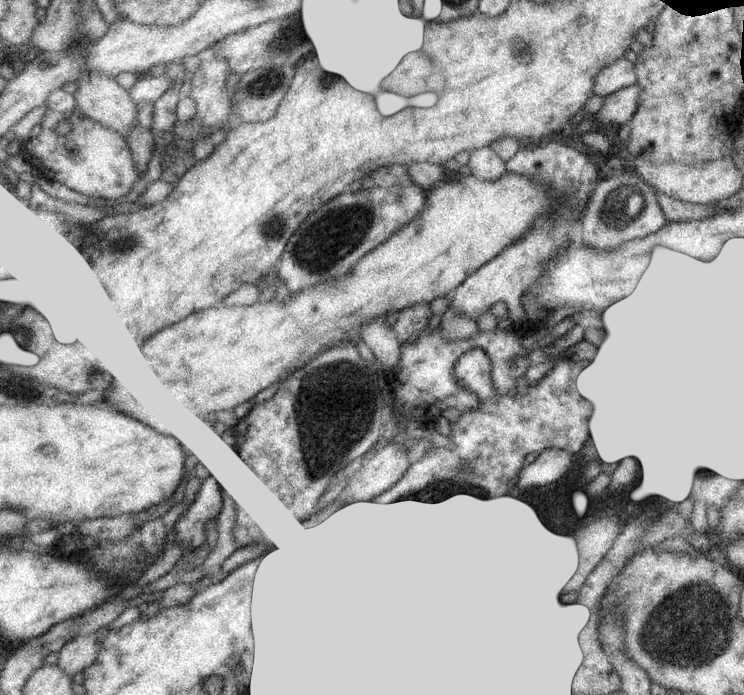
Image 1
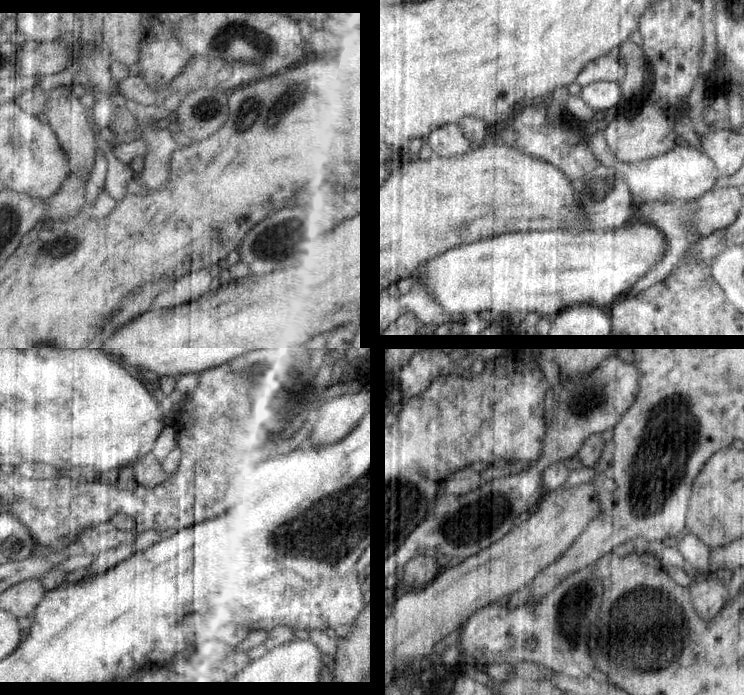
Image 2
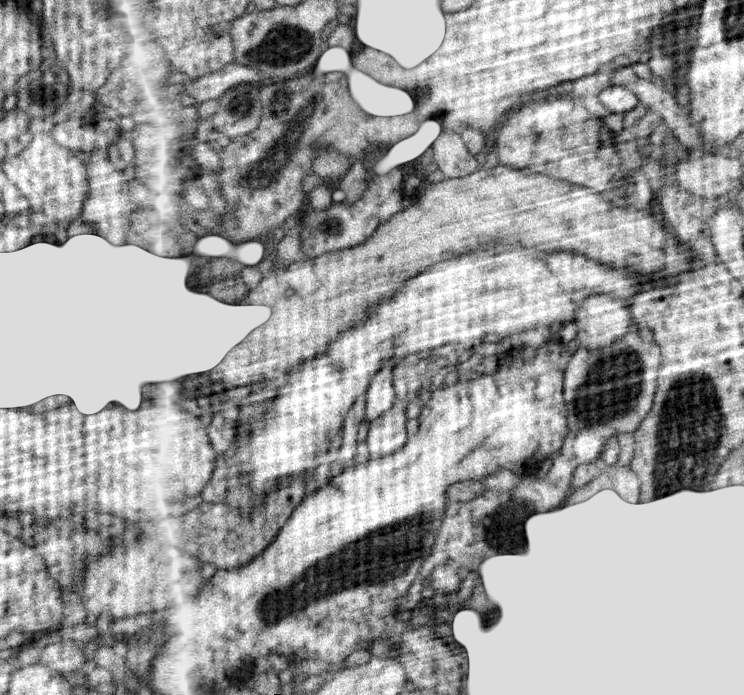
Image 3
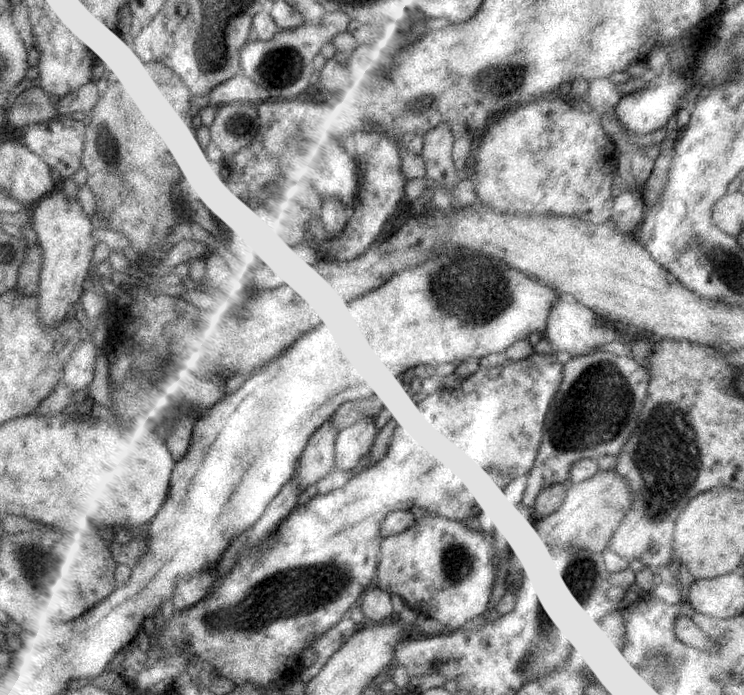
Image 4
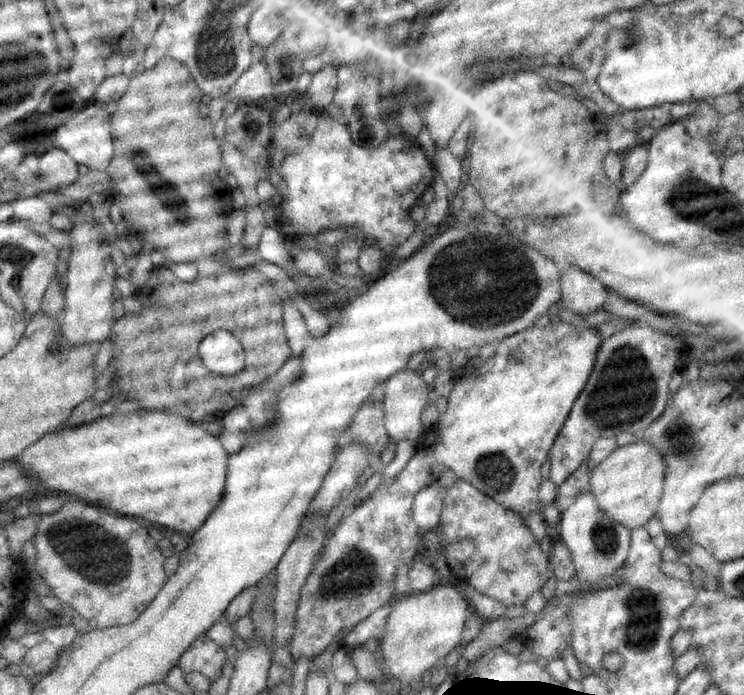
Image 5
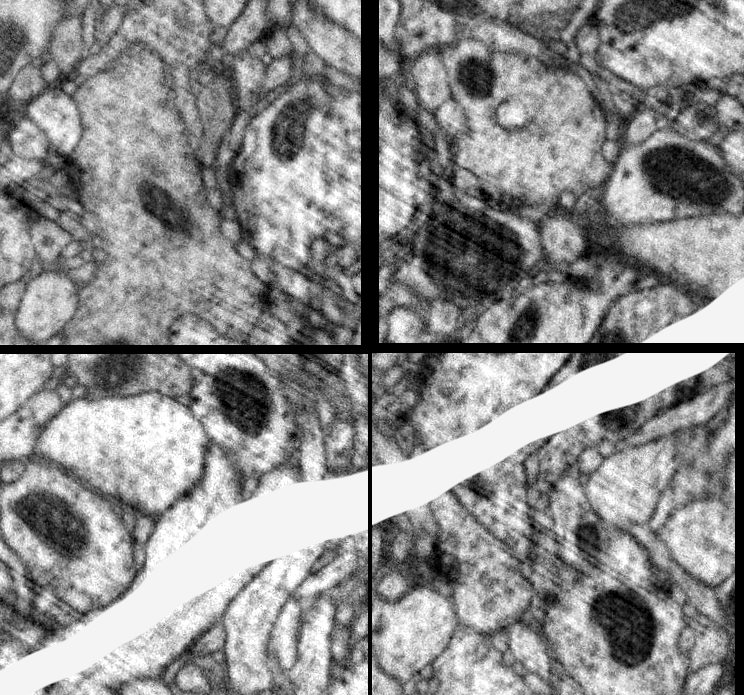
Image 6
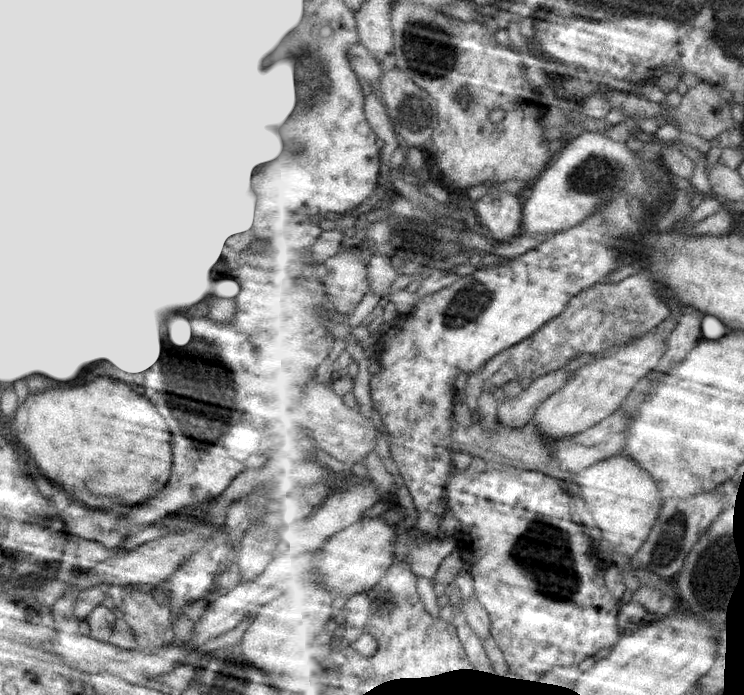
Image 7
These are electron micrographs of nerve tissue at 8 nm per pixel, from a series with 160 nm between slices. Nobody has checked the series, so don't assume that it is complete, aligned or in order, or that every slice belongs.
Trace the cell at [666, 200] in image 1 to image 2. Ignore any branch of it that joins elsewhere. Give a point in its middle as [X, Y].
[682, 223]

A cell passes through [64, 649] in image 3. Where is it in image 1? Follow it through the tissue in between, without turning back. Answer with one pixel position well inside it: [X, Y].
[79, 655]

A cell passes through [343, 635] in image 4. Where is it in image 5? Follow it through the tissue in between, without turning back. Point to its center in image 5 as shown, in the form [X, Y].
[376, 625]

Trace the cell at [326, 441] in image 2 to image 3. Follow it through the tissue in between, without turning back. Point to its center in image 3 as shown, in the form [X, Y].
[387, 436]

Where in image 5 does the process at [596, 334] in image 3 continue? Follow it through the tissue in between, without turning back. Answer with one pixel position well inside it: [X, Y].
[580, 293]

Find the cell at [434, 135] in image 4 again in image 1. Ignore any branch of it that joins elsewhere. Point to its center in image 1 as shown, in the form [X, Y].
[485, 165]

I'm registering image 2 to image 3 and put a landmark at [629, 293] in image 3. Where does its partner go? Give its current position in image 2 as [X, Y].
[605, 283]

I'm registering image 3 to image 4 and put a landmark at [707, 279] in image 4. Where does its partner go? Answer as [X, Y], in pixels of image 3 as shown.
[722, 238]

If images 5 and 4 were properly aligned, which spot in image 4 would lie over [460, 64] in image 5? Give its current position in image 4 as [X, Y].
[474, 75]

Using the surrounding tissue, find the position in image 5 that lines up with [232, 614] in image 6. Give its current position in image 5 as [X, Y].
[235, 594]

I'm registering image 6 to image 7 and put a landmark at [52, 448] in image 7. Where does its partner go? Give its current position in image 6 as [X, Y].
[101, 469]

